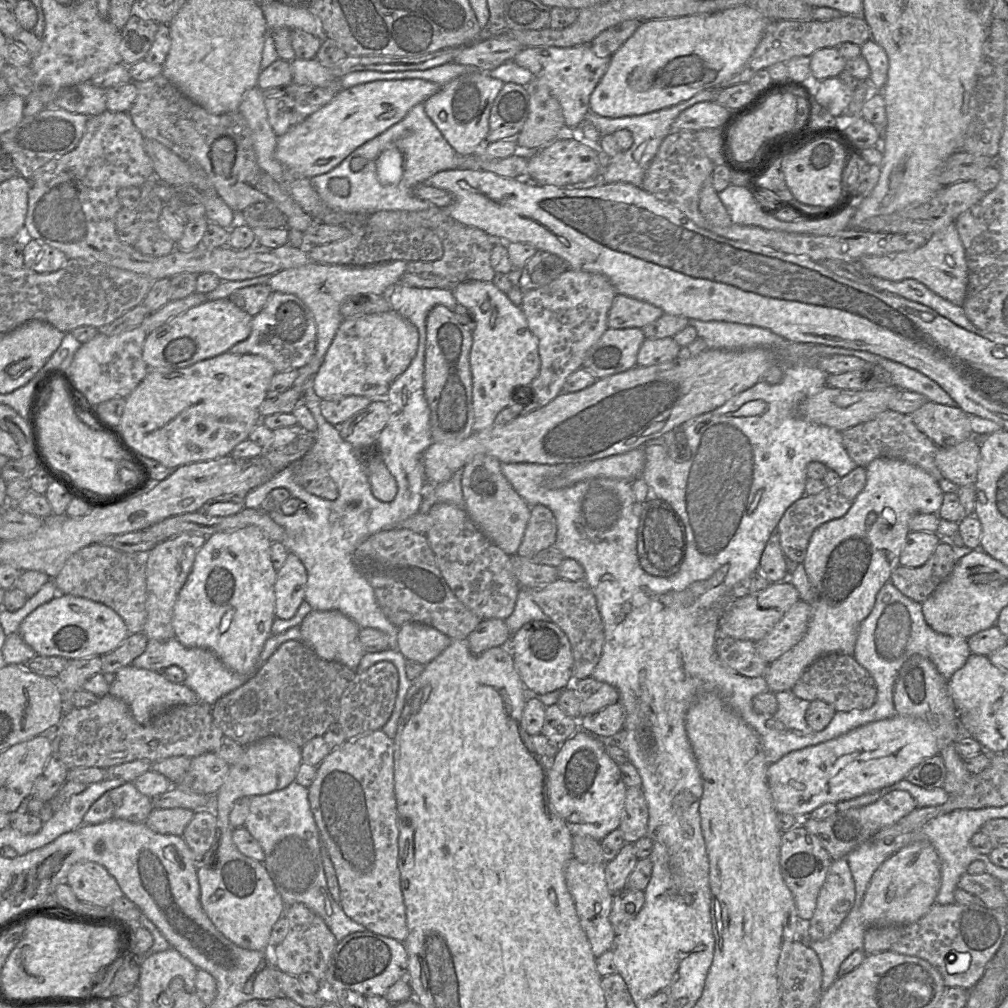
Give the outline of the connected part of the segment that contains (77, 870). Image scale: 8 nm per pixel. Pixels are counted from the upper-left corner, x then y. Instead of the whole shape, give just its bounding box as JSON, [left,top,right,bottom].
[66,861,123,908]

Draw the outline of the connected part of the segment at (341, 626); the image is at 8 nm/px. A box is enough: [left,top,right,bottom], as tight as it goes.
[299,610,366,669]

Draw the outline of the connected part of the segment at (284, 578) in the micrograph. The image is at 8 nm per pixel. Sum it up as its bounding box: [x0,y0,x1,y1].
[274,552,307,618]

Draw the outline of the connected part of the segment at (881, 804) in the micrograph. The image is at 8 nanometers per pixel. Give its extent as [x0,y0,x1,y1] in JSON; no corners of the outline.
[802,791,917,860]

